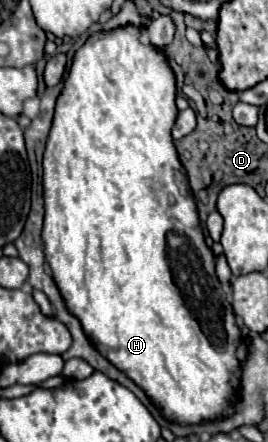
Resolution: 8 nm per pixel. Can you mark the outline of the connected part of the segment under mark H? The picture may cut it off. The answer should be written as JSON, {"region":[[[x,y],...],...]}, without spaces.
{"region":[[[134,26],[116,28],[112,32],[96,32],[74,56],[72,68],[64,82],[64,90],[56,102],[54,124],[46,142],[44,162],[42,162],[44,206],[46,206],[44,228],[42,228],[44,254],[46,254],[46,262],[52,268],[52,278],[58,284],[62,298],[66,300],[68,312],[80,320],[82,330],[86,332],[86,336],[90,336],[90,340],[94,340],[94,346],[98,348],[98,352],[102,352],[102,356],[106,356],[106,360],[110,360],[120,372],[126,372],[126,376],[130,376],[130,380],[134,380],[134,384],[138,384],[146,392],[146,396],[154,400],[154,406],[162,412],[162,416],[166,416],[166,420],[174,420],[176,424],[202,424],[202,420],[214,420],[214,416],[226,416],[226,412],[234,408],[234,400],[238,400],[242,364],[236,352],[242,340],[242,328],[234,318],[232,304],[228,302],[228,298],[224,300],[224,290],[214,268],[216,266],[214,254],[208,248],[200,226],[196,198],[190,190],[186,170],[180,164],[178,152],[174,148],[174,140],[170,136],[170,130],[178,114],[178,108],[174,104],[174,98],[176,98],[174,72],[170,72],[168,60],[160,50],[156,50],[150,44],[148,46],[140,44],[138,34],[140,34],[140,28],[134,28]]]}

